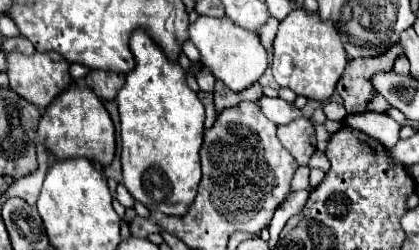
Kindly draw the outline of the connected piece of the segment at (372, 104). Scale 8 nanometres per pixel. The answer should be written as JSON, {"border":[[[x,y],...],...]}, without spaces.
{"border":[[[396,44],[380,56],[348,60],[346,70],[336,86],[348,113],[384,112],[386,108],[390,108],[390,104],[372,88],[370,76],[378,70],[392,70],[394,60],[400,54],[402,54],[402,46]]]}

